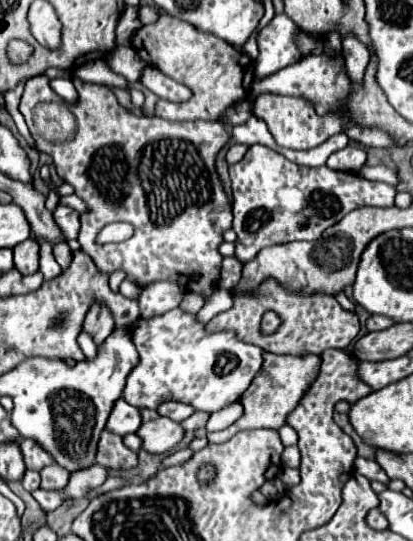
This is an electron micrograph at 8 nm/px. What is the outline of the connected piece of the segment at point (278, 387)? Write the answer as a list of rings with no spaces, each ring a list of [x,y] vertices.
[[[265,353],[265,363],[261,371],[255,375],[253,383],[249,389],[243,393],[241,403],[245,407],[243,417],[239,417],[231,427],[223,431],[209,433],[209,441],[213,443],[225,443],[229,441],[235,433],[243,429],[257,429],[257,427],[269,427],[269,429],[279,429],[287,415],[297,407],[303,391],[309,387],[309,383],[315,379],[317,369],[319,369],[319,355],[305,355],[305,357],[291,357],[291,355],[275,355],[275,353]]]

